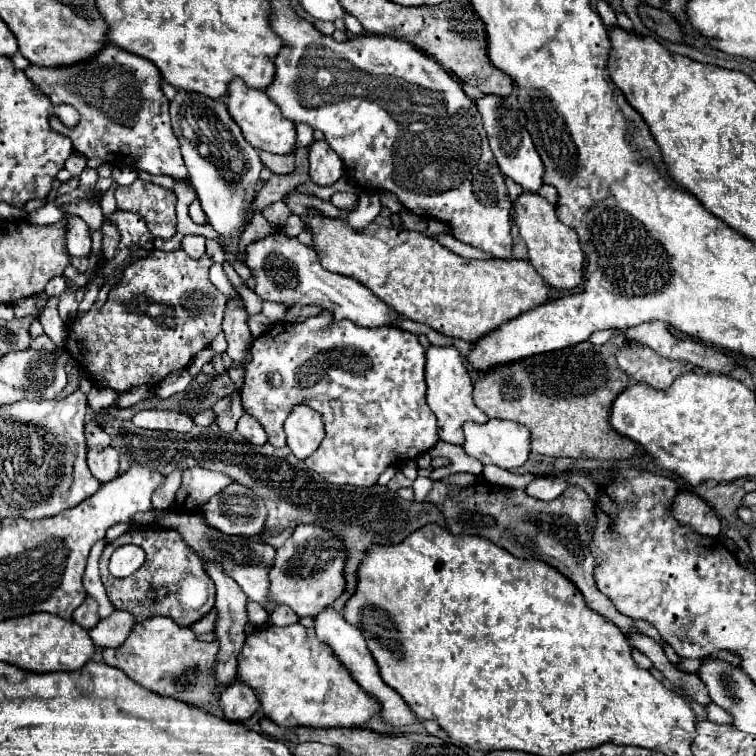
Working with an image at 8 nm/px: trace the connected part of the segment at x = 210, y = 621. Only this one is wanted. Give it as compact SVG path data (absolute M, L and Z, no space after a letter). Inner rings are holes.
M212 610L212 612L208 612L202 620L198 620L194 626L192 626L192 630L200 636L200 634L206 634L206 632L210 632L210 628L214 626L214 618L216 618L216 610Z

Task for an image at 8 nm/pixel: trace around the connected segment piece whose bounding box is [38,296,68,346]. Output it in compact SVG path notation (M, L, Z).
M50 296L38 319L44 333L58 346L64 346L68 336L68 328L57 313L58 303L59 296Z

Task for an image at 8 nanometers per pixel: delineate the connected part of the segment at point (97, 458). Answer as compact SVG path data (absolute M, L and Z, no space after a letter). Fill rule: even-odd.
M108 446L100 452L90 448L86 454L86 462L88 462L92 476L98 478L102 484L110 482L118 476L118 452L114 452L112 446Z

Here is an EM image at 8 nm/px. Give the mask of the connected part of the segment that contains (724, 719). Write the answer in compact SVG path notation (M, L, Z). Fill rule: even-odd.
M716 704L706 706L706 710L708 710L708 720L712 720L712 722L716 722L716 724L732 724L732 722L734 722L734 720L732 720L732 714L728 714L726 710L718 708Z

